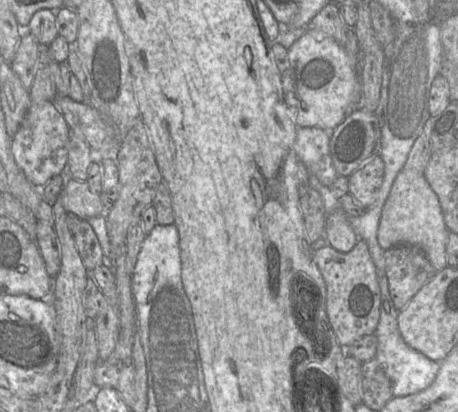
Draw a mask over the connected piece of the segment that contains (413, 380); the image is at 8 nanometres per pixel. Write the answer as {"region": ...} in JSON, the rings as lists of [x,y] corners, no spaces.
{"region":[[[377,272],[377,278],[380,288],[380,315],[375,329],[377,337],[375,358],[381,363],[391,381],[391,391],[394,396],[406,396],[418,393],[433,383],[440,369],[441,362],[429,359],[404,341],[398,328],[399,310],[395,308],[390,297],[385,272]]]}

